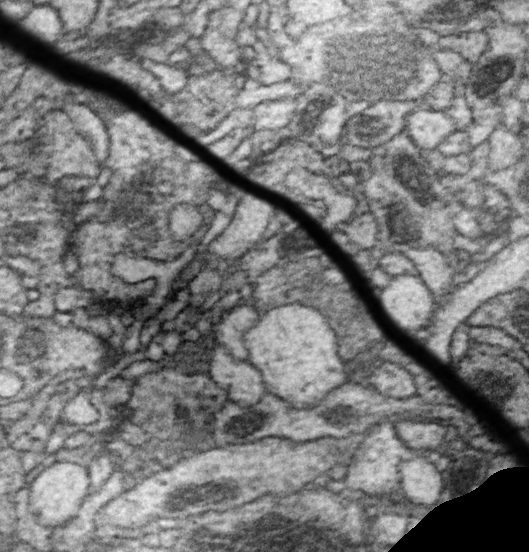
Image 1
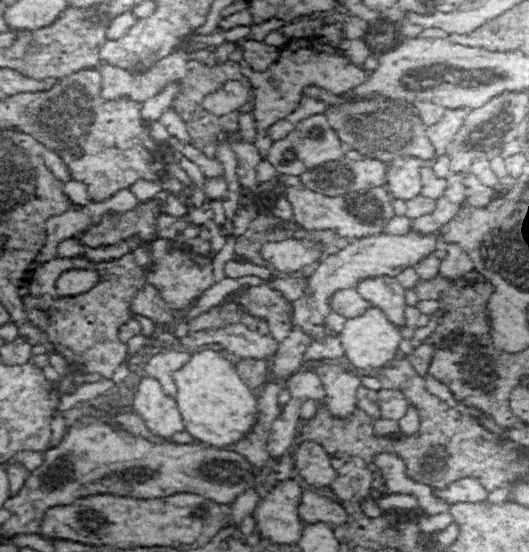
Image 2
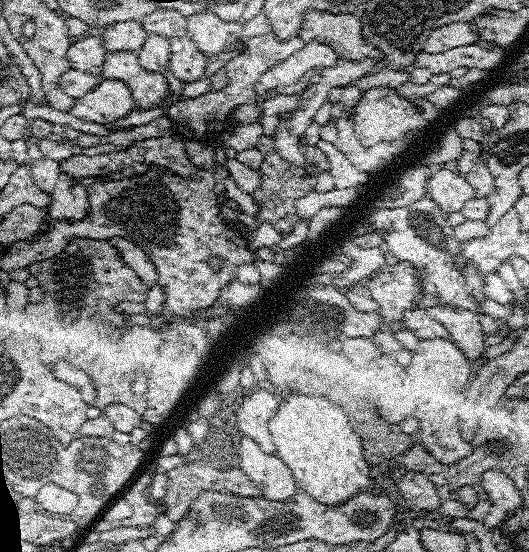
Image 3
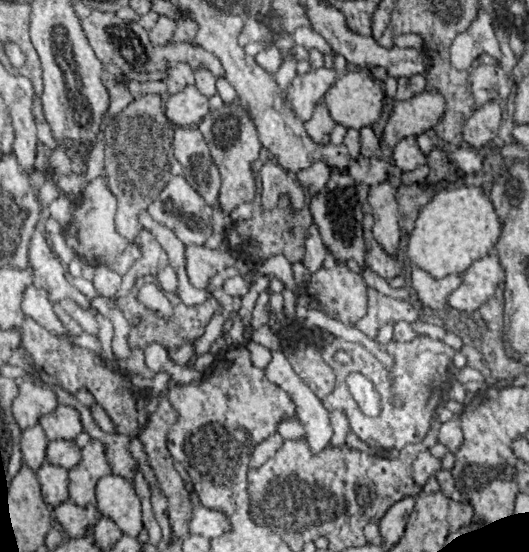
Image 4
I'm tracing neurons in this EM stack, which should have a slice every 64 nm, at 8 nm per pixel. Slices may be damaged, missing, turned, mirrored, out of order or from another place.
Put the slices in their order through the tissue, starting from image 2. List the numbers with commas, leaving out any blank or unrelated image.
2, 4, 3, 1

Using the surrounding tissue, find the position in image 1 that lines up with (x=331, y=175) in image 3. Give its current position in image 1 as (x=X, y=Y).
(x=261, y=71)

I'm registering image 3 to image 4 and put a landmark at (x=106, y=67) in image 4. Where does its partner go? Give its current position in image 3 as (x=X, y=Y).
(x=499, y=116)

